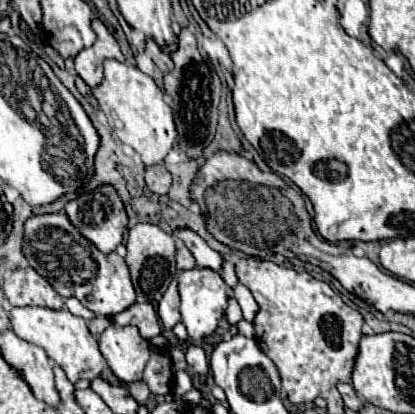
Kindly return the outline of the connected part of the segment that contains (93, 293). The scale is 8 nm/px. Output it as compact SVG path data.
M66 214L32 216L26 220L24 230L24 256L28 264L36 272L42 272L42 276L46 276L46 280L58 288L62 298L74 296L88 310L106 318L130 308L130 304L136 302L134 286L130 282L130 272L124 258L120 258L116 252L102 254L70 224Z

